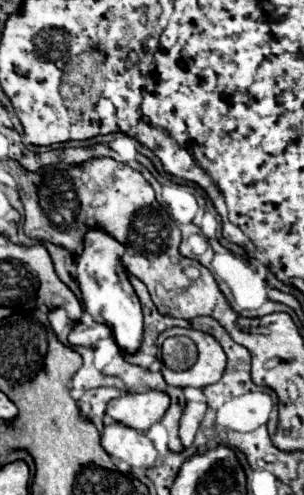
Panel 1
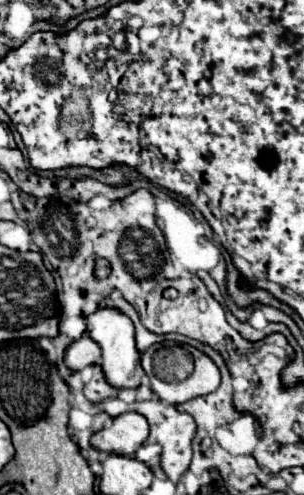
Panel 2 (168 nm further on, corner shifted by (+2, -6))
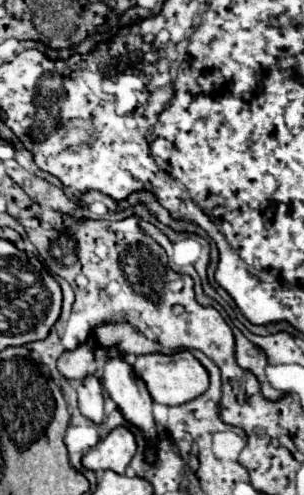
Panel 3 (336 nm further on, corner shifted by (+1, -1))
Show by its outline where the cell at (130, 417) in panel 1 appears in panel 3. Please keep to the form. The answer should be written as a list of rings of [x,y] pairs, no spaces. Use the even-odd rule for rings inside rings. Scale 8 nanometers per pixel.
[[[117,427],[113,429],[105,439],[101,439],[95,449],[91,449],[83,457],[83,467],[91,471],[115,471],[123,475],[127,471],[127,465],[131,457],[137,451],[135,437],[127,427]]]

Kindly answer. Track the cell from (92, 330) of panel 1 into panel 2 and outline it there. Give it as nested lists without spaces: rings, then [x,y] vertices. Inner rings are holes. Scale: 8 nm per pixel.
[[[84,334],[82,338],[74,340],[64,356],[64,362],[68,368],[72,370],[82,370],[90,364],[96,364],[102,356],[102,350],[98,348],[98,344],[94,344],[94,340],[90,340],[88,334]]]

